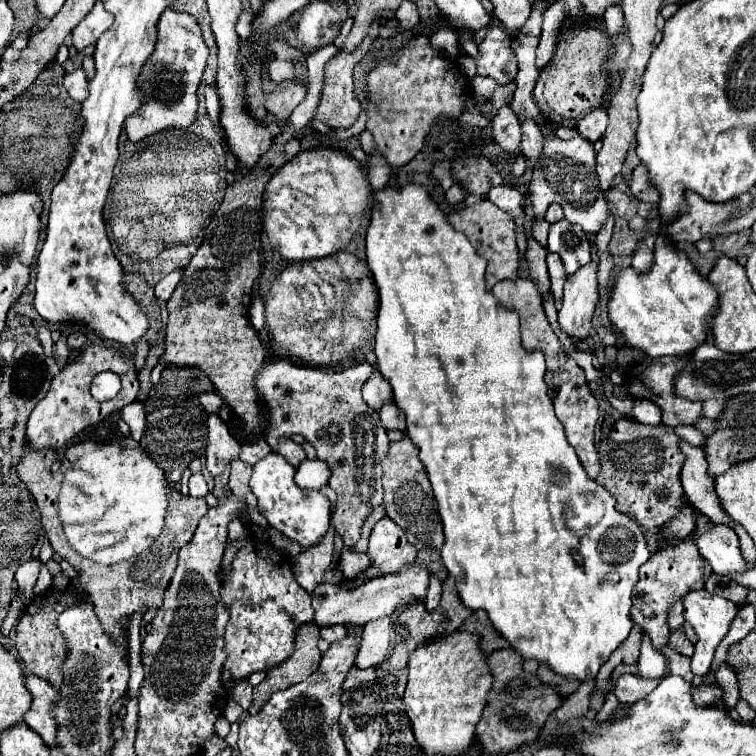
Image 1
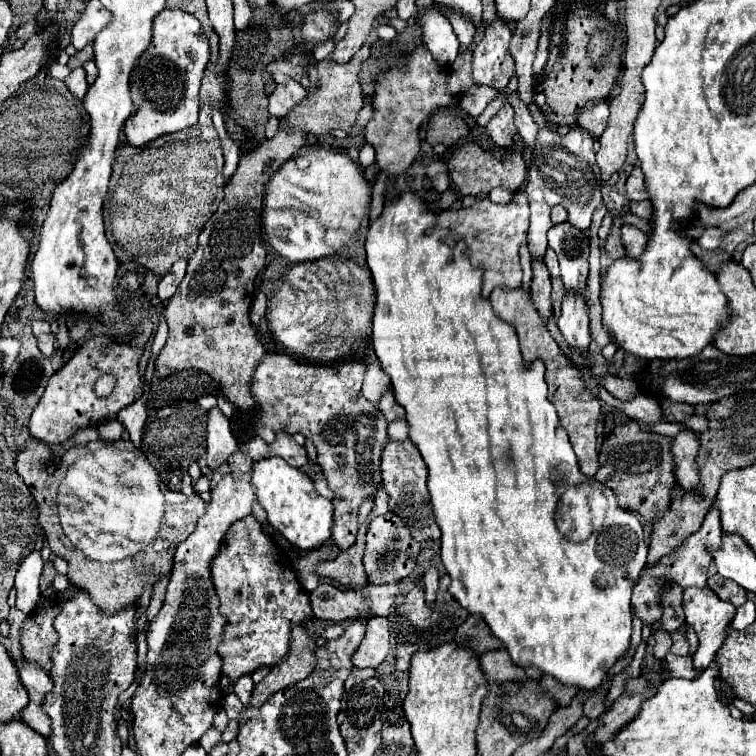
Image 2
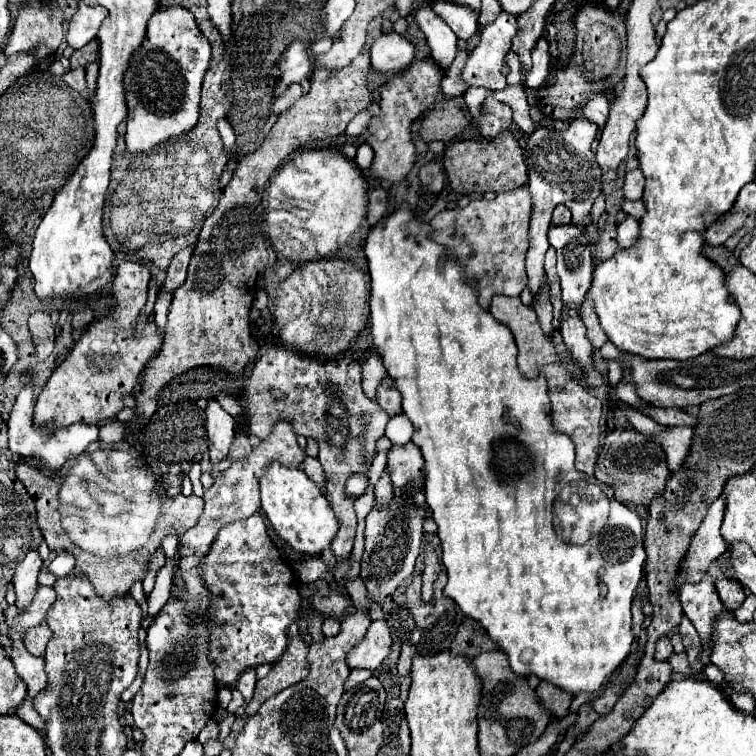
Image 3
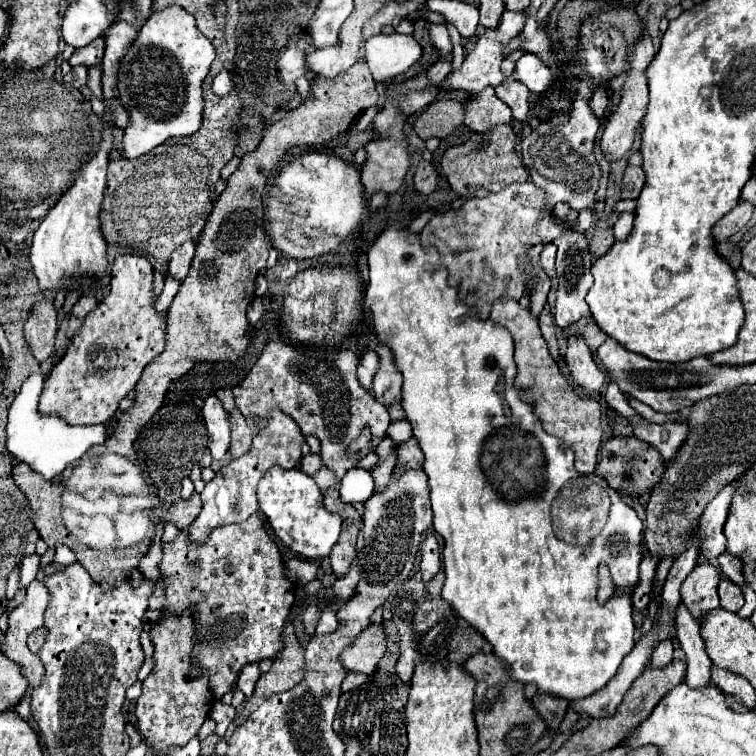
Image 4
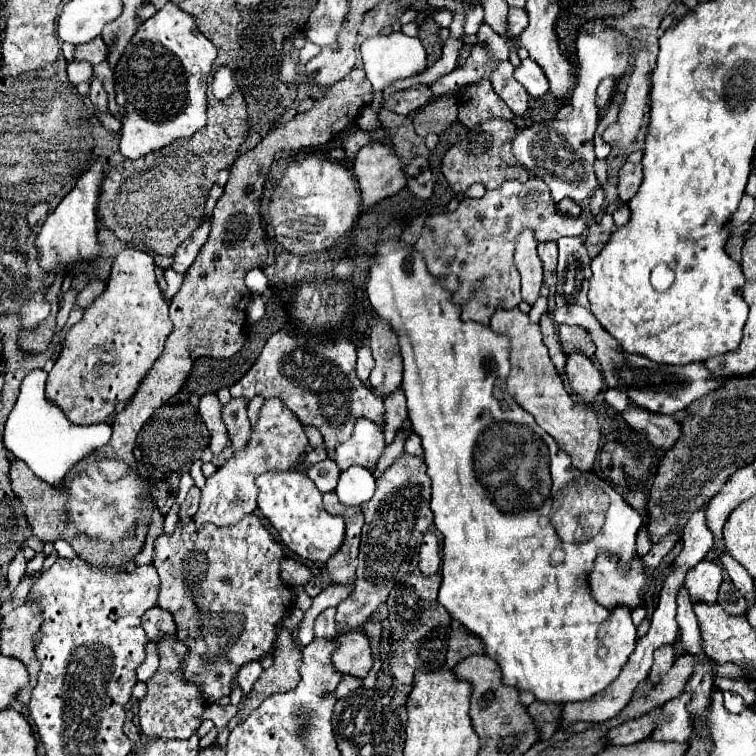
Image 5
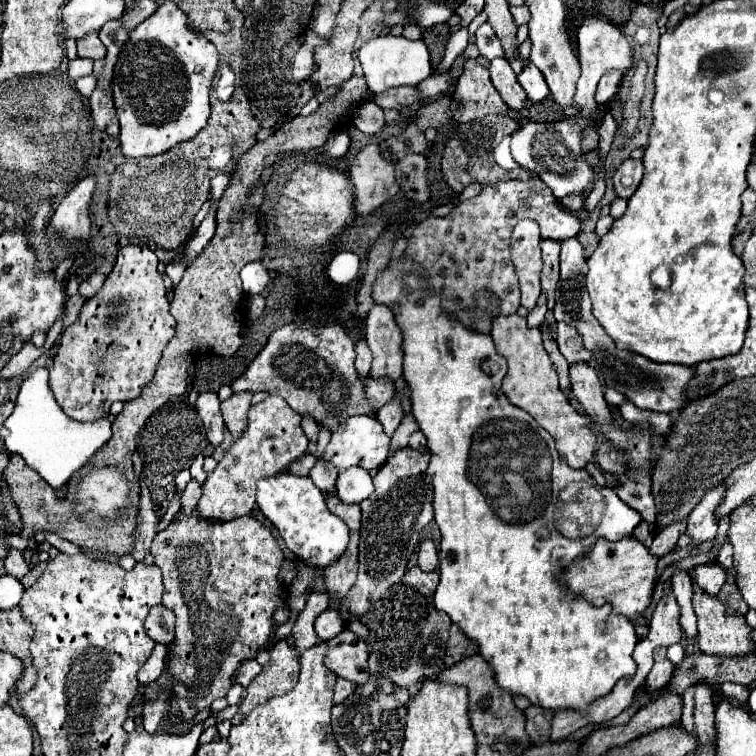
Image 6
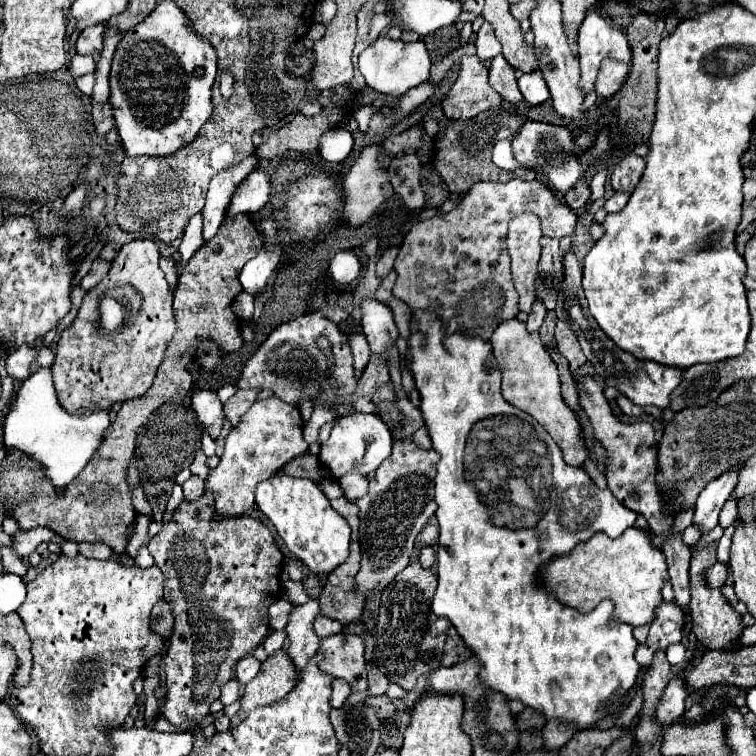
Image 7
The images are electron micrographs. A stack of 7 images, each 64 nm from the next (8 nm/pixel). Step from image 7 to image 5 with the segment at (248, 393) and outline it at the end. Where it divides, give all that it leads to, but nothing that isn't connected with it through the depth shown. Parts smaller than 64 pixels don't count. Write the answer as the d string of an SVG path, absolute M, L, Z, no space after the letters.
M234 398L228 406L224 406L222 416L224 416L224 424L228 428L230 440L232 440L232 448L234 450L244 448L244 444L248 442L248 436L250 436L250 420L246 416L244 400Z

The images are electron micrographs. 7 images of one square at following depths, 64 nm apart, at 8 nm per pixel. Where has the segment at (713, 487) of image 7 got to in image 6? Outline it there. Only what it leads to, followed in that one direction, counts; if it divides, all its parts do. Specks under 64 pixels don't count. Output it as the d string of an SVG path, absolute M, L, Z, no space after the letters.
M724 484L708 490L704 494L704 498L700 500L700 504L688 516L686 534L692 538L692 542L690 542L692 546L714 540L716 530L718 530L718 524L716 524L716 518L714 518L714 508L720 504L720 500L724 496L724 490L726 490Z

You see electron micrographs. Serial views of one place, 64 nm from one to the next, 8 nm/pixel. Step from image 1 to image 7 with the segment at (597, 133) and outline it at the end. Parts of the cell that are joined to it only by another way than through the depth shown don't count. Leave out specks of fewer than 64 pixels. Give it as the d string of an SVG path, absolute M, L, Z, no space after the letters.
M604 60L598 80L596 80L596 96L598 98L610 98L616 92L620 92L622 84L626 82L626 76L630 72L628 64L616 62L616 60Z

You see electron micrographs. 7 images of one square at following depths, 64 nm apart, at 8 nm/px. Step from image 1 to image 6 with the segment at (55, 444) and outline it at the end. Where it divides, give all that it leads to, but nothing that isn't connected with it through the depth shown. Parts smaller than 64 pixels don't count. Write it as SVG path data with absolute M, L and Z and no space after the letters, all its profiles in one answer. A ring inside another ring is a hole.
M124 246L102 290L82 306L80 318L62 332L62 342L50 368L50 390L72 420L92 422L108 416L112 402L134 400L152 380L164 346L176 330L156 266L158 258L148 246ZM110 304L122 310L116 314L116 322L108 312Z

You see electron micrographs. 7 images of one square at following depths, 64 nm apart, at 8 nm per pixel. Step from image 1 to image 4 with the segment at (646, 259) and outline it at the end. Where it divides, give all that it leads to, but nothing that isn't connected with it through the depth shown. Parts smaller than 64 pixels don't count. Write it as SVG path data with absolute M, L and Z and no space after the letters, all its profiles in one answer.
M622 212L618 222L614 224L614 236L616 240L626 240L626 236L632 232L632 222L634 222L634 214L630 212Z

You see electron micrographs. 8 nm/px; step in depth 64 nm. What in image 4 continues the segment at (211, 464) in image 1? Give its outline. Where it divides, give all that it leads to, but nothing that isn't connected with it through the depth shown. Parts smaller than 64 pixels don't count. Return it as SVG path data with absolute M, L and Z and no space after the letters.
M208 396L206 404L202 408L202 416L206 420L208 428L208 448L214 460L222 460L222 456L228 452L230 444L230 422L228 412L222 408L222 402L216 396Z

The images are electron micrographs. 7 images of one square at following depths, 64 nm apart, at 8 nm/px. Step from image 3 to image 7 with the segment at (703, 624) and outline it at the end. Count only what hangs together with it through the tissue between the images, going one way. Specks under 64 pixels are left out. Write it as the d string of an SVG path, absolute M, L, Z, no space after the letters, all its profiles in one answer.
M716 562L716 564L710 566L702 576L704 576L704 580L708 582L708 586L720 588L720 586L724 586L724 582L726 582L726 578L728 578L728 566Z

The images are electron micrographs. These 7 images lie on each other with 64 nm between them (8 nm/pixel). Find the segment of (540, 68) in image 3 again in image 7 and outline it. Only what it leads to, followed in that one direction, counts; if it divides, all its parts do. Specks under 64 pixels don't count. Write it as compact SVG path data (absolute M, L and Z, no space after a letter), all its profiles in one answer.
M540 70L522 74L522 76L518 78L518 86L520 86L520 92L524 94L524 100L526 100L530 106L542 104L542 102L546 102L546 100L550 98L548 86L544 84L544 78L542 78L542 72L540 72Z

